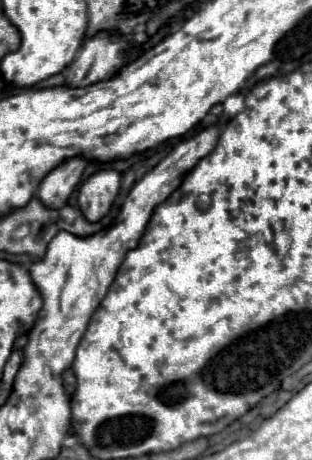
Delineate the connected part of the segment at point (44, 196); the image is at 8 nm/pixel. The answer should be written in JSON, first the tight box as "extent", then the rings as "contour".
{"extent":[38,155,88,209],"contour":[[[76,155],[60,163],[56,169],[52,169],[40,183],[40,193],[38,193],[40,201],[54,209],[62,207],[68,201],[70,193],[80,183],[86,165],[88,161],[82,155]]]}

